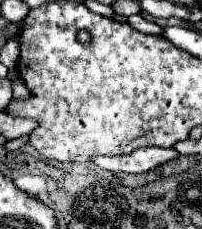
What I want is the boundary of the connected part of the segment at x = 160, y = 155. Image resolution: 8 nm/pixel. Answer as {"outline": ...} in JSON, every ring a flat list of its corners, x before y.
{"outline":[[137,148,135,152,127,154,127,156,95,156,93,164,97,164,103,170,111,170,111,172,147,172,159,164,165,164,167,160,177,158,179,154,173,148]]}

